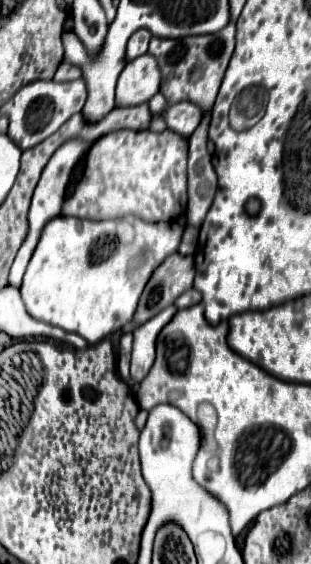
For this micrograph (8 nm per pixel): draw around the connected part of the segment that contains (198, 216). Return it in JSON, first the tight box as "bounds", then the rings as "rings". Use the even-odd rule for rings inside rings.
{"bounds":[186,110,218,228],"rings":[[[212,110],[204,116],[198,130],[190,136],[186,222],[188,222],[188,226],[196,226],[196,228],[202,226],[204,216],[212,206],[214,190],[218,188],[218,176],[214,174],[212,156],[210,156],[210,152],[206,148],[210,116],[212,116]]]}

